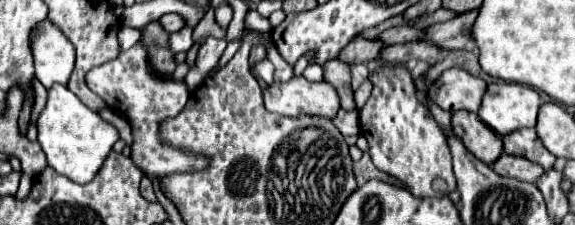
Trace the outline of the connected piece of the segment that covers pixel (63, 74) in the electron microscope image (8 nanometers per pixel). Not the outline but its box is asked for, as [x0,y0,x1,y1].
[31,21,75,87]

